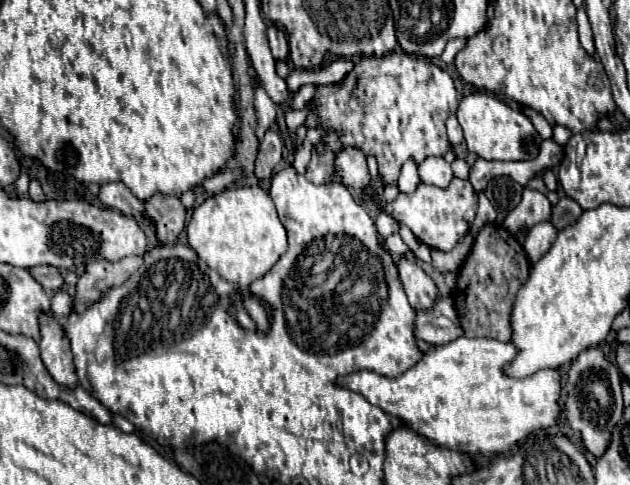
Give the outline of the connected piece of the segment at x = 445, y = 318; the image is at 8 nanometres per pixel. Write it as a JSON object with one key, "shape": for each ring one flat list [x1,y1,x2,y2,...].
{"shape":[[439,298,429,312,417,312,415,334,419,340,431,344,449,344,451,340,463,336,461,316,455,310,453,298]]}

